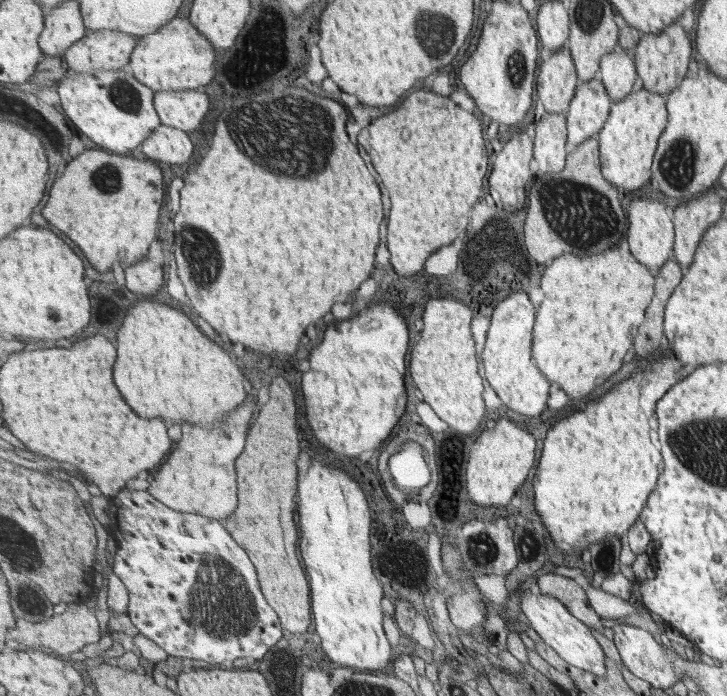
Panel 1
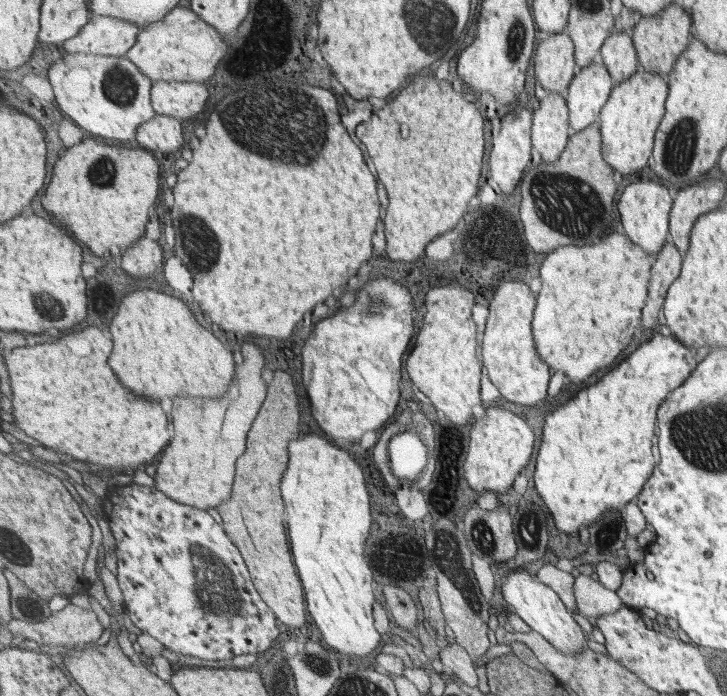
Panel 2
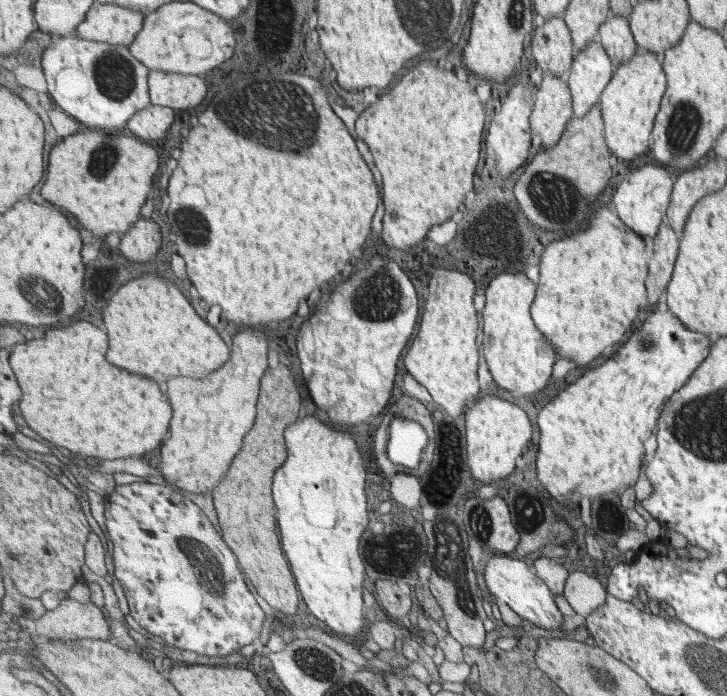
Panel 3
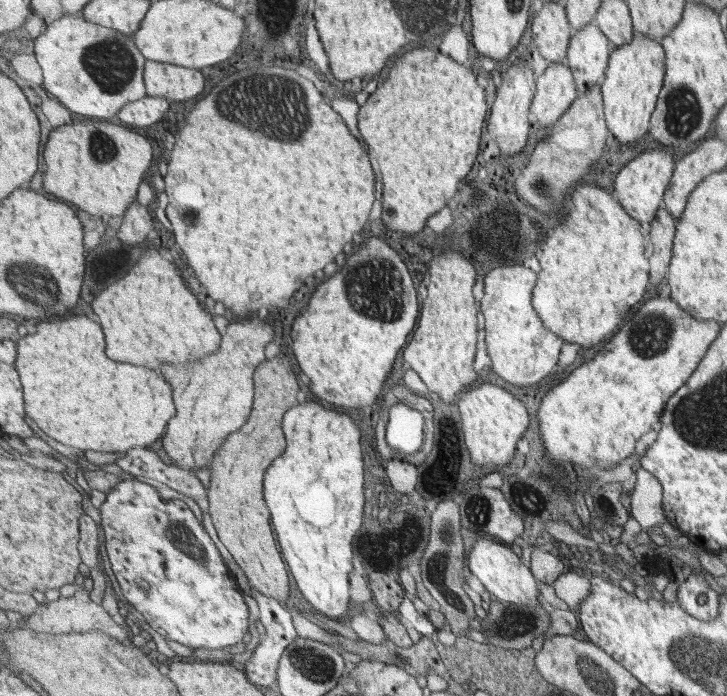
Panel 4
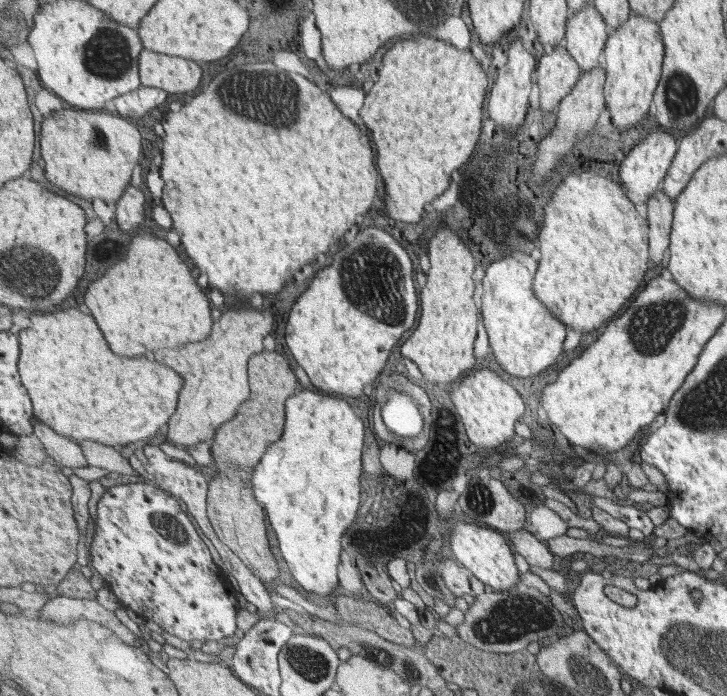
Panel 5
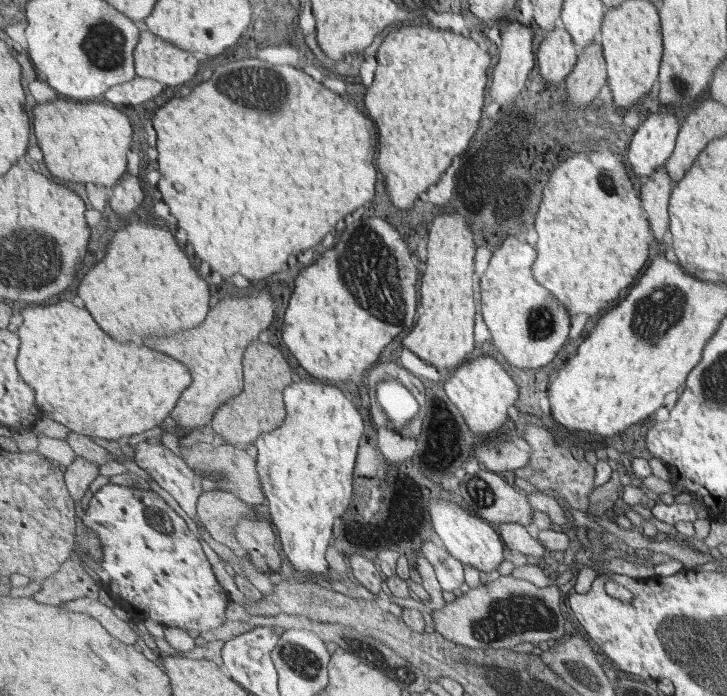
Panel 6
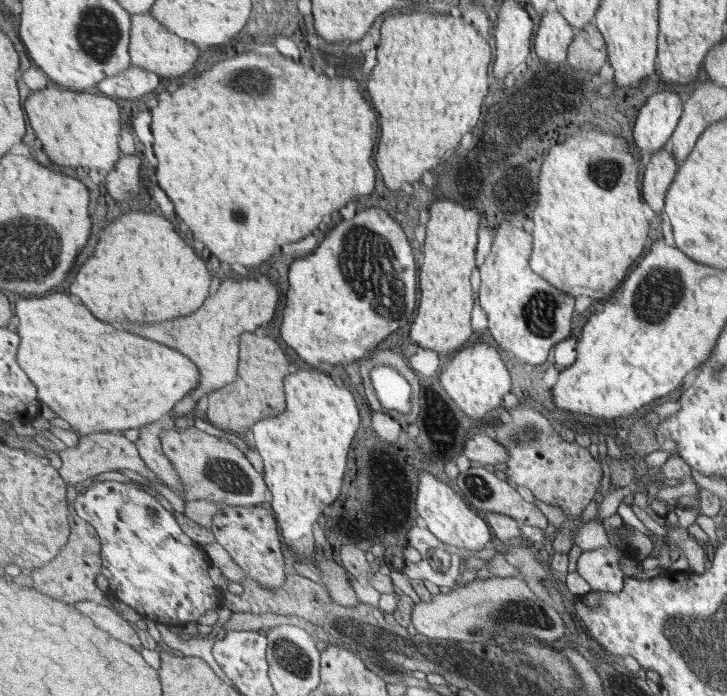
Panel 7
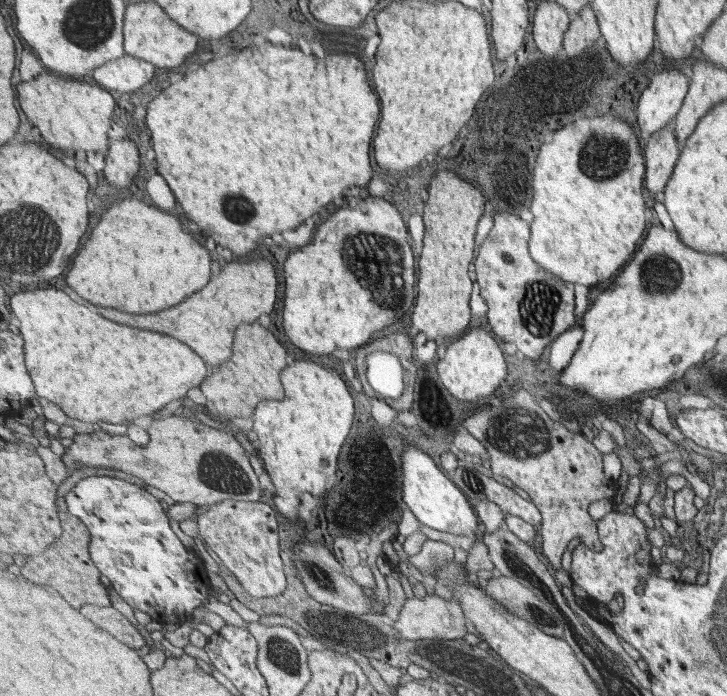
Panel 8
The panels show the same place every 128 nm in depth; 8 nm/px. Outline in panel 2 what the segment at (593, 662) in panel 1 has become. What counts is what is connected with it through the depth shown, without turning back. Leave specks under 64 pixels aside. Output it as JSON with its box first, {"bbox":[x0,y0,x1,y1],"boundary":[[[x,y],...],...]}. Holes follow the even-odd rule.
{"bbox":[502,569,587,654],"boundary":[[[525,569],[514,570],[502,585],[504,600],[524,620],[533,631],[540,632],[552,645],[565,654],[578,654],[587,647],[585,631],[566,607],[564,600],[548,584],[543,584],[537,576],[531,576]]]}

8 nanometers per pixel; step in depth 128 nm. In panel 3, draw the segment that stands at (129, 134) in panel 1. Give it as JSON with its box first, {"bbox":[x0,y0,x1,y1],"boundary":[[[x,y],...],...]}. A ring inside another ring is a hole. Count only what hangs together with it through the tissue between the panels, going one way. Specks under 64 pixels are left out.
{"bbox":[41,33,152,133],"boundary":[[[76,33],[53,35],[51,46],[43,51],[41,67],[52,104],[81,120],[89,129],[127,133],[129,120],[152,104],[148,83],[151,70],[133,56],[129,46],[83,40]]]}

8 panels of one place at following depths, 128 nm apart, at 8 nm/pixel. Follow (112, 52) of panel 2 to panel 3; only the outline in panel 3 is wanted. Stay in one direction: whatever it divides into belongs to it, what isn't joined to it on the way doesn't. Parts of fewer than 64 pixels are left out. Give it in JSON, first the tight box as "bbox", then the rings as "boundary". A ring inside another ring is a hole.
{"bbox":[75,1,145,46],"boundary":[[[96,1],[75,33],[83,40],[130,46],[144,28],[145,20],[144,12]]]}

